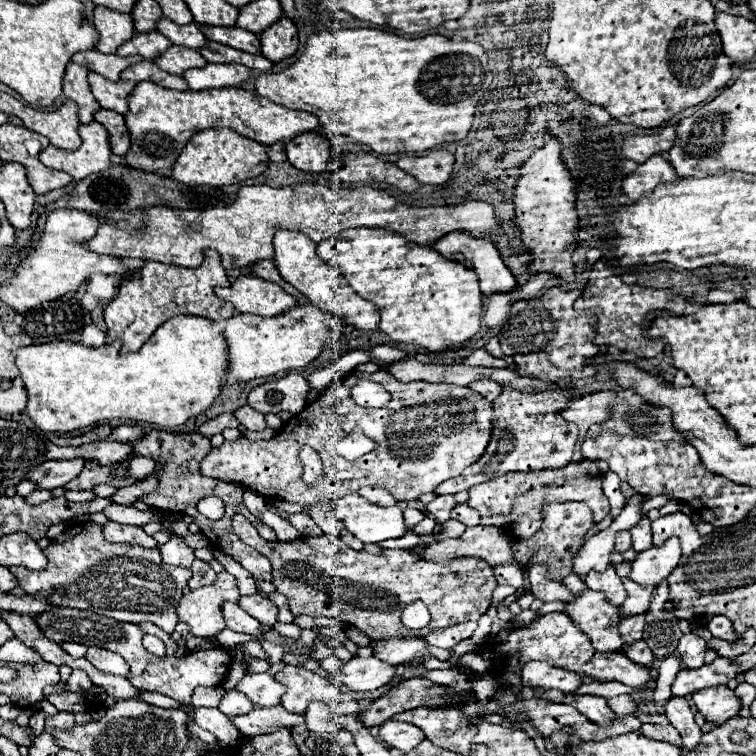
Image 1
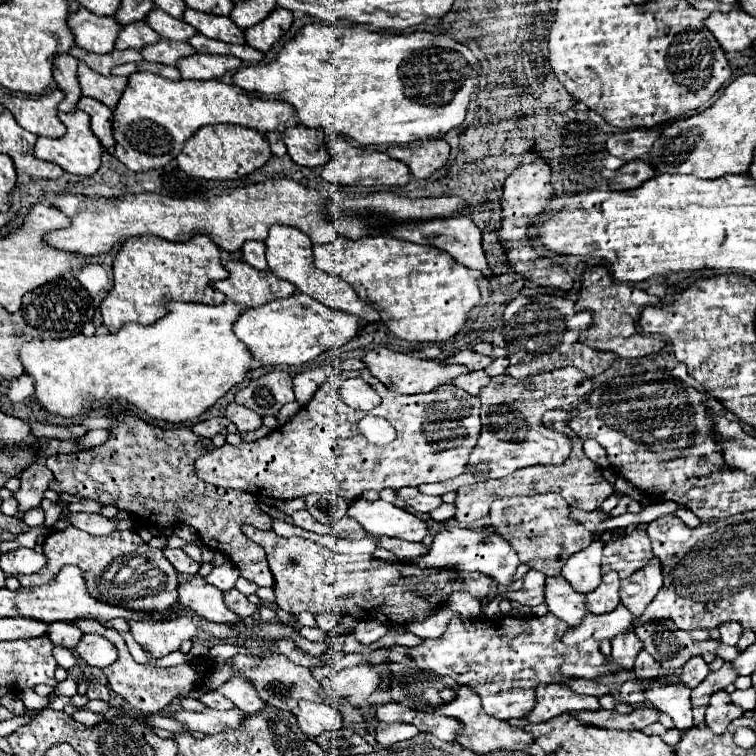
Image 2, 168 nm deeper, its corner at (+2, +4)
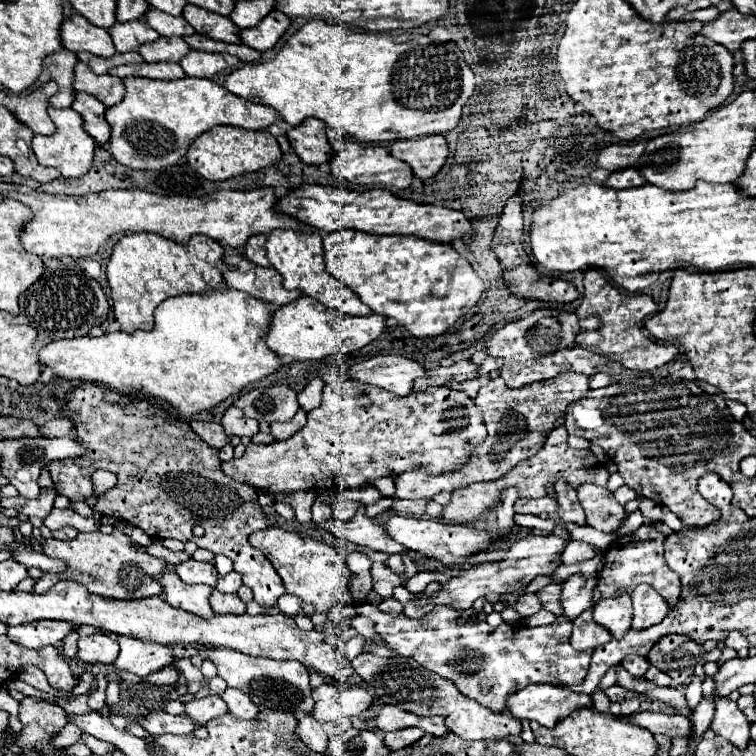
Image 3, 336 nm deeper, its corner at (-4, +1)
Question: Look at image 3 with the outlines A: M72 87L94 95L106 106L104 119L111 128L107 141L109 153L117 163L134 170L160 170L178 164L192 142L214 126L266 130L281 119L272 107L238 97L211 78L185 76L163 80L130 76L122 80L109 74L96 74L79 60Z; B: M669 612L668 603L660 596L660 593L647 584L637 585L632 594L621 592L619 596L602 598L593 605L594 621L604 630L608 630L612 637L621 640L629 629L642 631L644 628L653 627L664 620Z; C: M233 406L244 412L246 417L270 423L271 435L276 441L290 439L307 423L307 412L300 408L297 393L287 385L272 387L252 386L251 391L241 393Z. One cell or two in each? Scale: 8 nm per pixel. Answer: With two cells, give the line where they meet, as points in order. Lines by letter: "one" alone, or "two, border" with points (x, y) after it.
A: two, border (123, 80), (123, 96), (118, 102), (106, 108)
B: two, border (630, 594), (632, 603), (631, 627)
C: two, border (299, 407), (289, 419), (275, 421), (271, 424)

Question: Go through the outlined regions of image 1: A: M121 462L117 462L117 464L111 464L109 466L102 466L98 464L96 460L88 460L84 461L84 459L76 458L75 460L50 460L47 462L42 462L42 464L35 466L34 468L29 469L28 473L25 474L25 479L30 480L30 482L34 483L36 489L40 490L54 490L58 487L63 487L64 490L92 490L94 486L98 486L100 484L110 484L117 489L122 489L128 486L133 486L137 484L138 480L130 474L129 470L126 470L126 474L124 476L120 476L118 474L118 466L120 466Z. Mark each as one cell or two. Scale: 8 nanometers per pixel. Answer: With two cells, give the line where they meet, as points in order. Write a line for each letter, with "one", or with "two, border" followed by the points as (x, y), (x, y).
A: two, border (85, 461), (79, 473), (63, 487)

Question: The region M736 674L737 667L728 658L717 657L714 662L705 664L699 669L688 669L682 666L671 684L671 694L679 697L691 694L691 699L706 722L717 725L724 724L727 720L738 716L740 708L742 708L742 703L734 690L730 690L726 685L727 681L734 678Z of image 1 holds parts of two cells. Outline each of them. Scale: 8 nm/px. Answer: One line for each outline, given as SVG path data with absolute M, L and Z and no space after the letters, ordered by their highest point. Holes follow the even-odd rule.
M717 657L711 664L699 669L688 669L683 666L671 684L672 696L684 697L711 686L726 685L737 674L737 667L731 659Z
M727 685L702 688L702 690L692 693L691 696L700 714L706 722L712 724L724 724L727 720L738 716L740 708L742 708L740 699Z

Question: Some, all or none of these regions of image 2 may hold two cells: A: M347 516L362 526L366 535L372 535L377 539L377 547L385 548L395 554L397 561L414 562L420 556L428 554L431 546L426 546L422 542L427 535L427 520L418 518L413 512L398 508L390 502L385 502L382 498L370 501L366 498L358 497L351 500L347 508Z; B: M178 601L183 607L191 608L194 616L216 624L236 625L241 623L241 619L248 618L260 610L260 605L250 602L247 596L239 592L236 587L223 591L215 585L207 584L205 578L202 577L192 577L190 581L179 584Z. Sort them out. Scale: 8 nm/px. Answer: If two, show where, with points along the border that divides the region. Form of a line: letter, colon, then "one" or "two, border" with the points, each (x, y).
A: two, border (376, 538), (379, 535), (384, 535), (408, 541), (421, 541)
B: two, border (224, 591), (223, 601), (240, 619)

